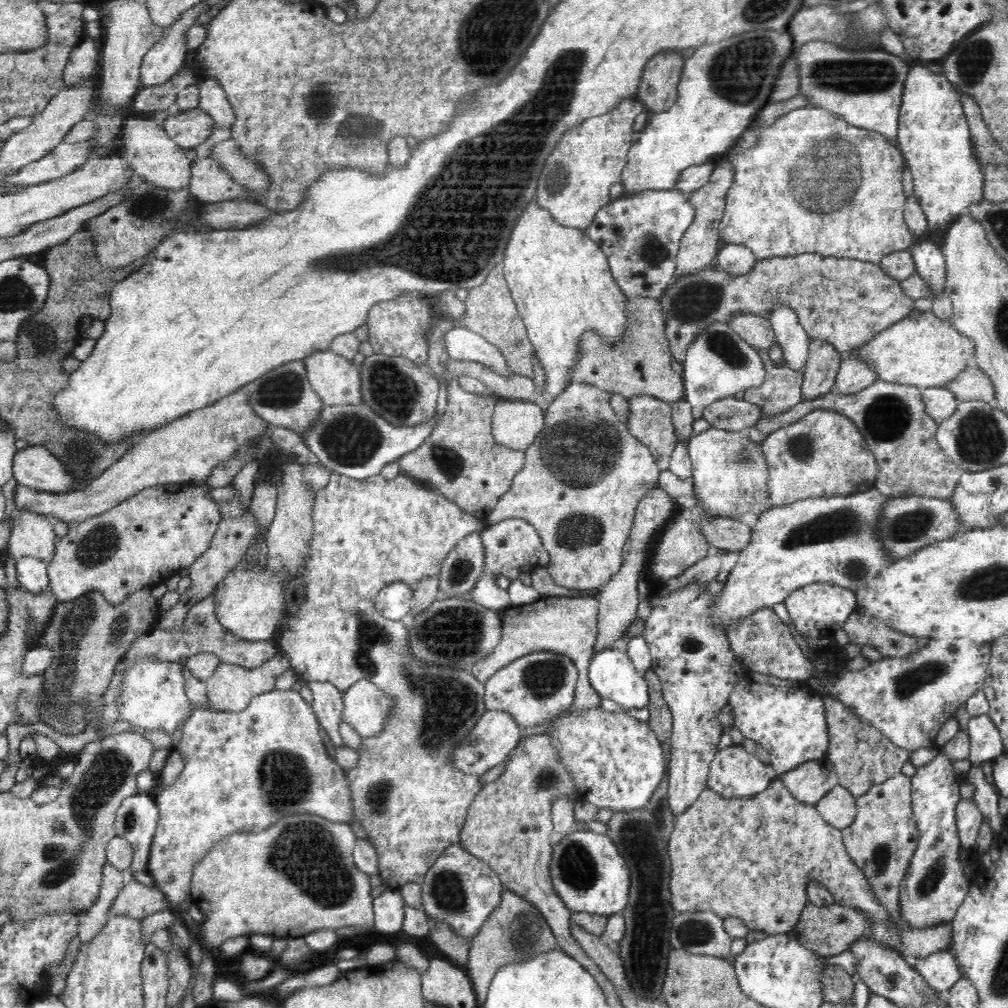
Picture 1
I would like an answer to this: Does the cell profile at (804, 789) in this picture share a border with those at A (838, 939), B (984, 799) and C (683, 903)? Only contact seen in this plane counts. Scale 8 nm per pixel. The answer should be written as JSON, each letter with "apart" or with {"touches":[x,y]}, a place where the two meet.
{"A":"apart","B":"apart","C":{"touches":[793,794]}}

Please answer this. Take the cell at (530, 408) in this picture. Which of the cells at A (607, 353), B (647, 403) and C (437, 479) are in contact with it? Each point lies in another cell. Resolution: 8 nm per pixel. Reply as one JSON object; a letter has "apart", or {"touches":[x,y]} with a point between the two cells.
{"A":"apart","B":"apart","C":{"touches":[495,438]}}

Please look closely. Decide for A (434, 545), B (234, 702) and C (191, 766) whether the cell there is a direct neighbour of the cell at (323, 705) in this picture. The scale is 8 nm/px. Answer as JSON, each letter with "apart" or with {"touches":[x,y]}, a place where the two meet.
{"A":{"touches":[327,681]},"B":"apart","C":{"touches":[315,713]}}

